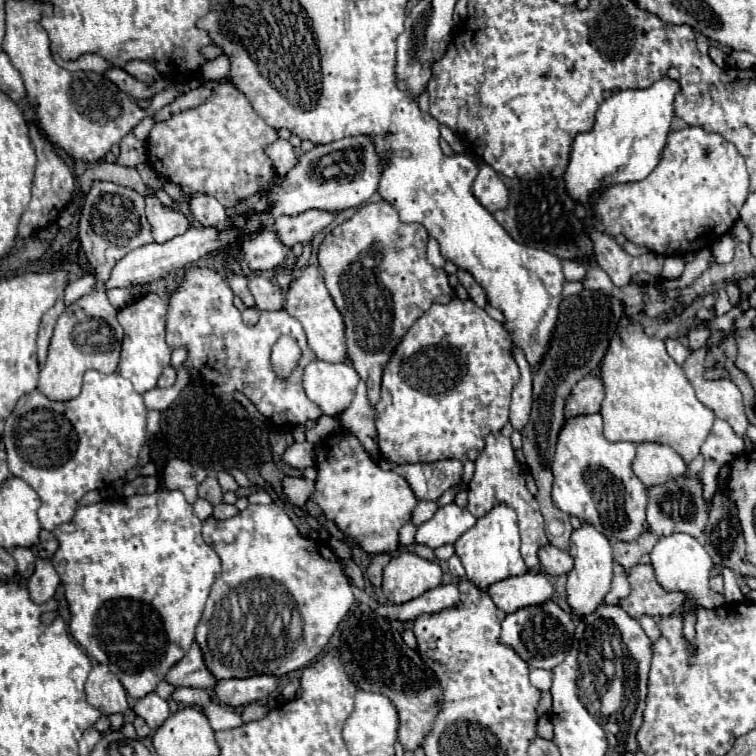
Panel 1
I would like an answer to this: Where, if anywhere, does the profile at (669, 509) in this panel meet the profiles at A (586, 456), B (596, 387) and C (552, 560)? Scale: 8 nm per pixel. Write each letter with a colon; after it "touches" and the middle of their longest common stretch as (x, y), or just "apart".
A: touches (645, 510)
B: apart
C: apart

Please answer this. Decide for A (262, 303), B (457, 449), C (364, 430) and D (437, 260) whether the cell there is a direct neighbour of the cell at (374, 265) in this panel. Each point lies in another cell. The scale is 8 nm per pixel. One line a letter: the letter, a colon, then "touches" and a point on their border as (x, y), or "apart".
A: apart
B: touches (400, 342)
C: touches (366, 392)
D: touches (426, 256)

